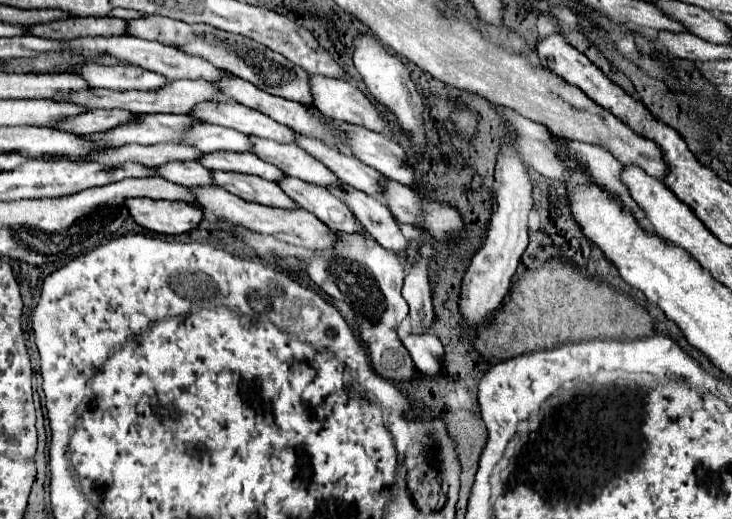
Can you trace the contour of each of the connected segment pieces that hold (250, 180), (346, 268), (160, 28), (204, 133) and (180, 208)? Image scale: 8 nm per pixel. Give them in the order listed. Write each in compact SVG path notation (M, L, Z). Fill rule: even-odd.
M213 172L213 180L217 186L225 188L227 192L255 204L265 204L271 208L287 208L287 210L299 208L297 202L285 196L285 192L281 192L277 184L269 184L267 180L259 180L257 176L245 176L237 172Z
M337 234L337 248L325 252L317 252L317 258L305 262L311 280L331 298L347 302L355 310L355 322L359 326L359 338L365 344L373 370L393 382L411 380L417 376L413 360L401 340L397 336L397 328L409 312L405 298L401 296L403 286L403 264L401 260L375 244L367 248L365 238L361 234Z
M147 16L147 18L139 18L139 20L129 20L127 24L129 24L131 36L145 38L145 40L157 40L157 42L181 48L183 52L203 56L213 66L229 70L231 74L235 74L243 80L249 80L251 84L255 84L257 88L261 88L269 94L281 96L285 100L301 102L307 106L313 104L313 96L309 96L309 72L305 72L301 66L289 62L285 56L281 56L253 40L247 40L245 36L229 34L229 32L217 30L207 24L185 24L185 22L163 18L163 16Z
M215 124L193 126L185 134L183 142L197 146L203 152L253 152L249 136Z
M129 198L125 208L135 224L159 234L183 234L199 224L203 212L185 202Z

